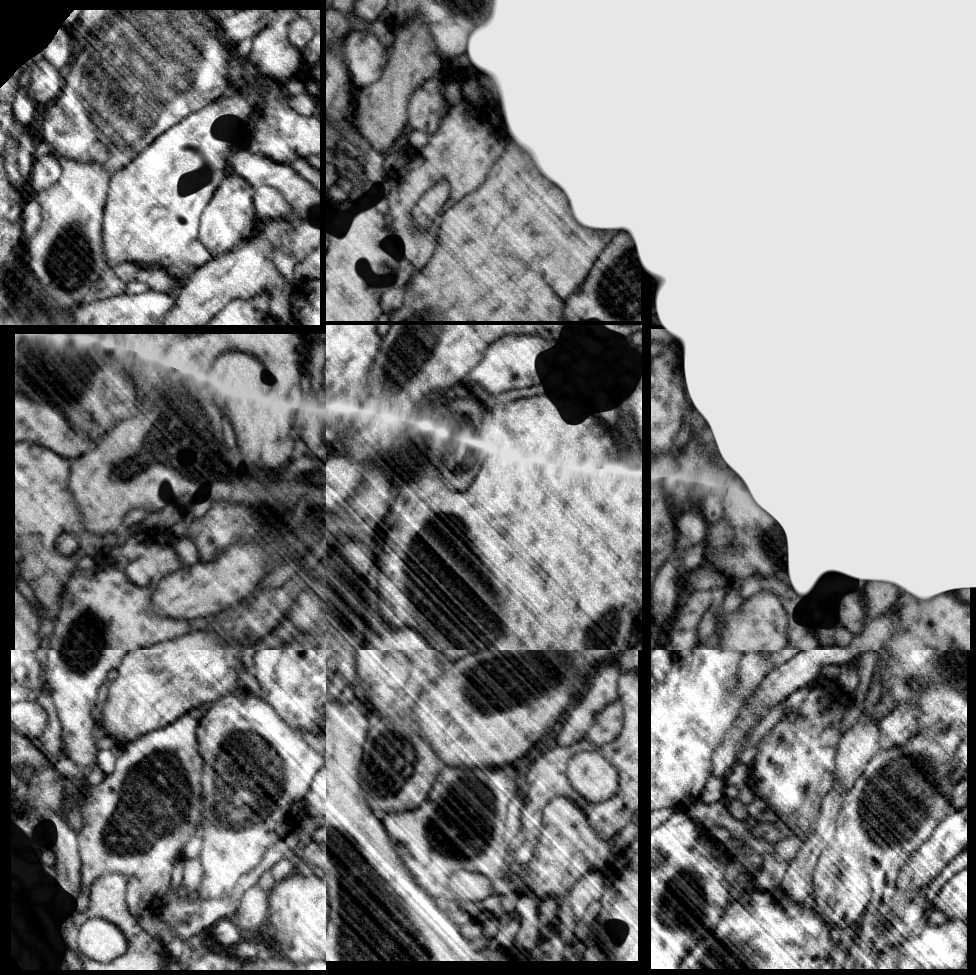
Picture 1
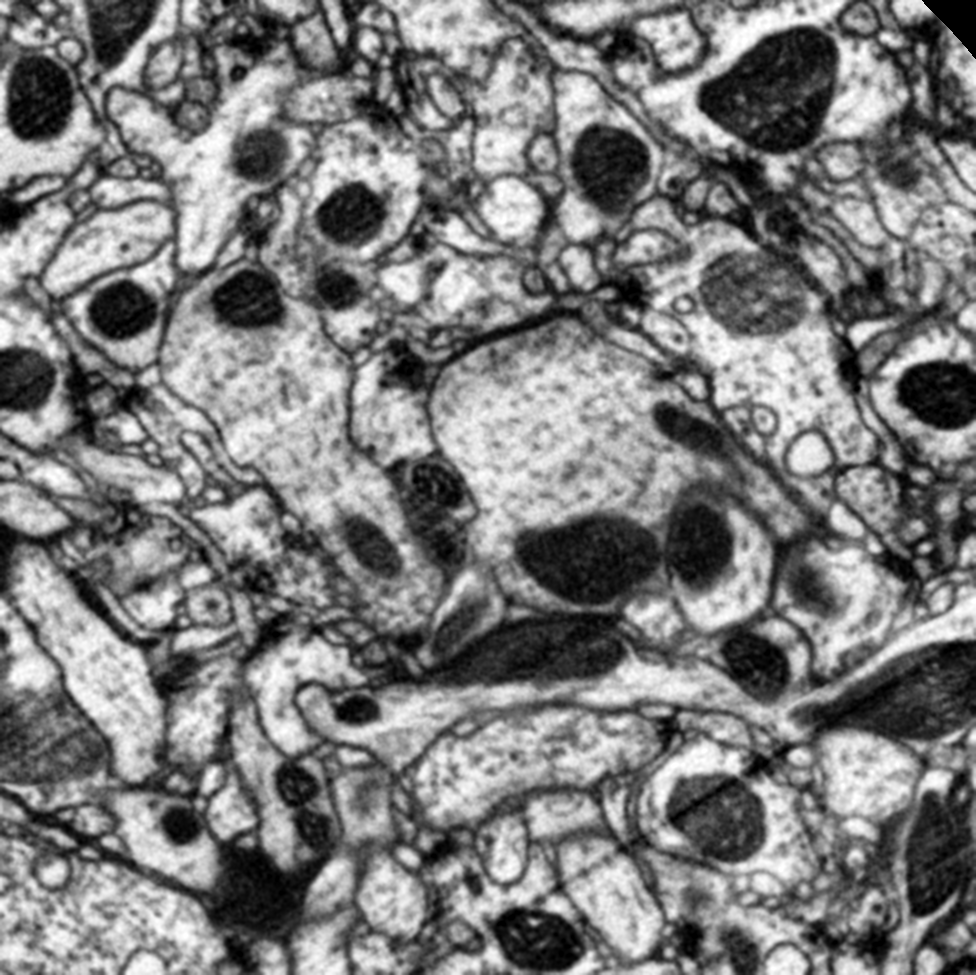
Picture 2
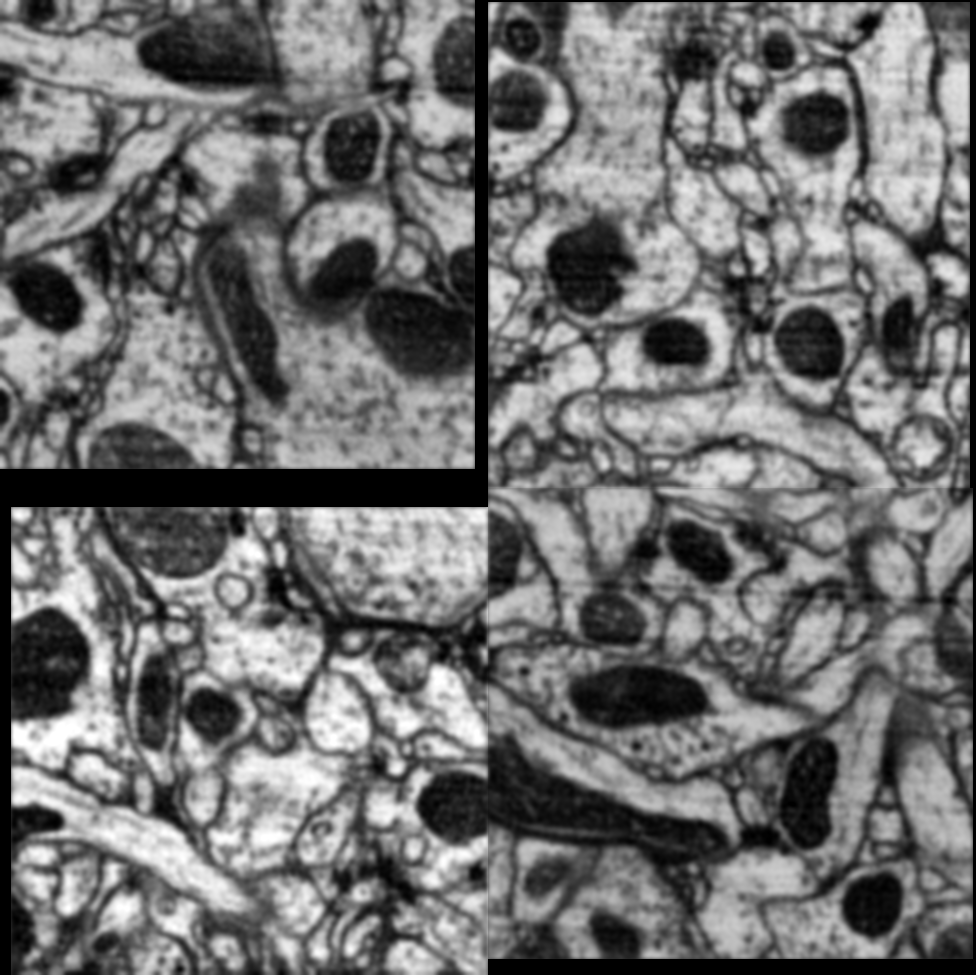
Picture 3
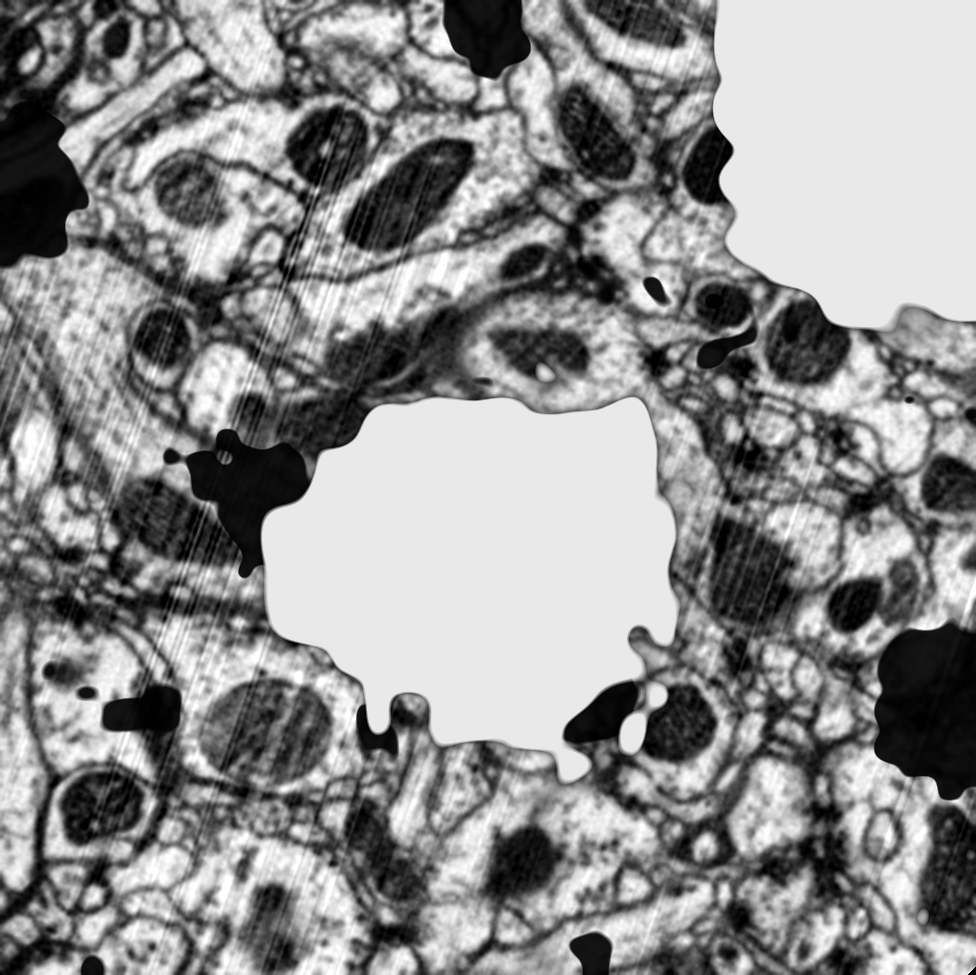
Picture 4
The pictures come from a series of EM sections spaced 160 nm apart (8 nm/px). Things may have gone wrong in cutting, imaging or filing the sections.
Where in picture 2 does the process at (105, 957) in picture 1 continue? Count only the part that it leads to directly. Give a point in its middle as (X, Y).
(700, 901)

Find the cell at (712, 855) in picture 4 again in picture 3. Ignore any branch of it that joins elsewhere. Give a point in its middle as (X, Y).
(353, 944)

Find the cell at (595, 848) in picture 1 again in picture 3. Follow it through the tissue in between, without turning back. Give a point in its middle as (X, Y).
(166, 272)

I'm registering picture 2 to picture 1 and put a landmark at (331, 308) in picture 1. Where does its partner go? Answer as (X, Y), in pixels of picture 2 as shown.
(287, 581)

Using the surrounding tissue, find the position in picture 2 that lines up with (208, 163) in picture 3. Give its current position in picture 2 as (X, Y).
(880, 592)

